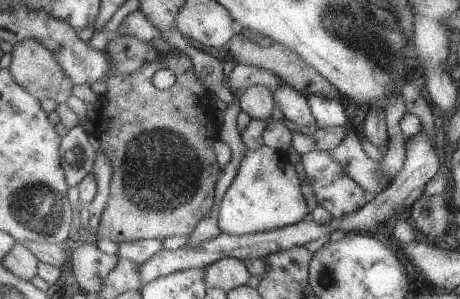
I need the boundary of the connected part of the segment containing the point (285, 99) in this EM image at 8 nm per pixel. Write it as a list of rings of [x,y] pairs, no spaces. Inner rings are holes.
[[[281,85],[273,91],[273,97],[287,124],[291,123],[296,129],[302,125],[316,125],[316,118],[312,116],[308,101],[299,91]]]

